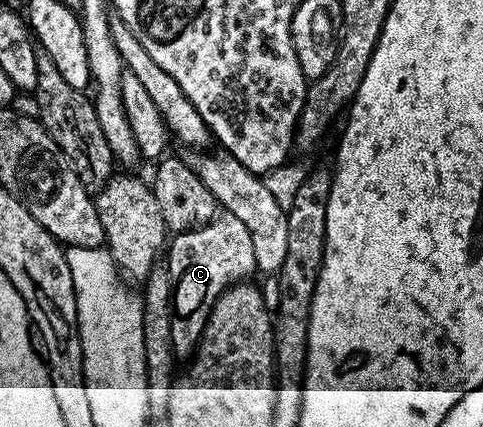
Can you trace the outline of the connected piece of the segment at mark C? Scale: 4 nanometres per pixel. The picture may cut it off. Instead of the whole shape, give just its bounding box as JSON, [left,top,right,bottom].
[167,212,257,356]

